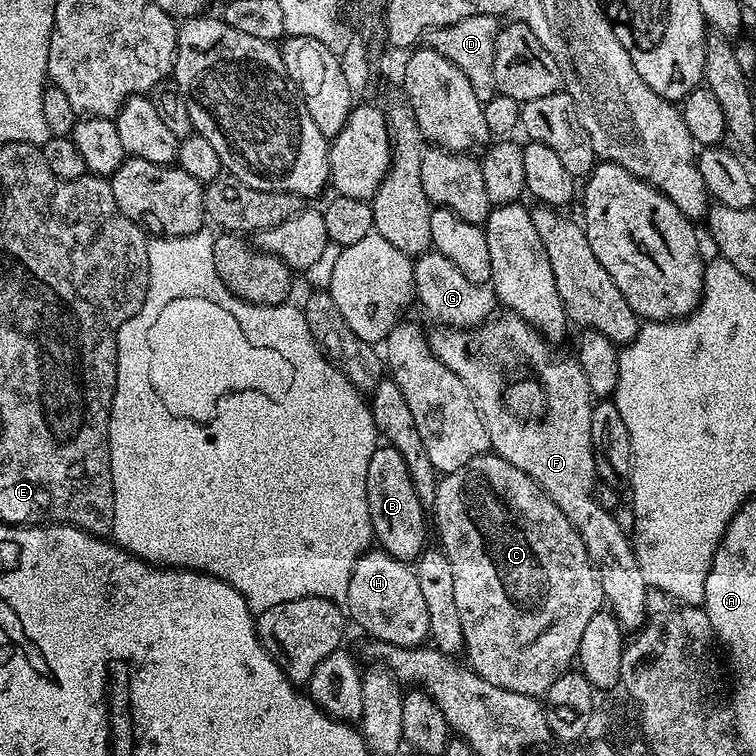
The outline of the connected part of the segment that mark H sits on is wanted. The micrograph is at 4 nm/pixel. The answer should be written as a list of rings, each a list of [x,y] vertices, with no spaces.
[[[379,546],[361,552],[354,562],[354,568],[350,574],[346,612],[351,623],[353,620],[362,631],[369,632],[372,640],[381,640],[403,648],[418,648],[429,639],[430,618],[426,614],[426,601],[422,599],[422,589],[418,587],[418,578],[413,565],[386,554]]]

